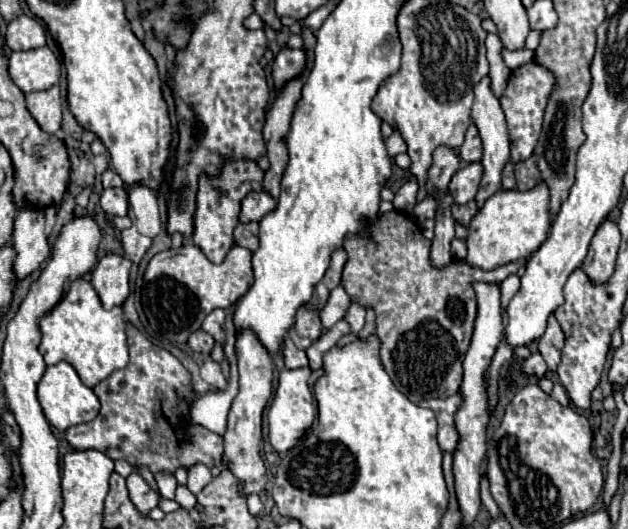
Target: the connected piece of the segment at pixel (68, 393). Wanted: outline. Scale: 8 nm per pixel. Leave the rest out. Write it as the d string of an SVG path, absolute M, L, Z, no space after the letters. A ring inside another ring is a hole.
M59 362L59 364L47 366L43 378L37 384L37 398L41 402L45 418L57 430L67 430L75 424L91 422L99 414L99 408L101 408L95 392L79 380L75 368L69 362Z

